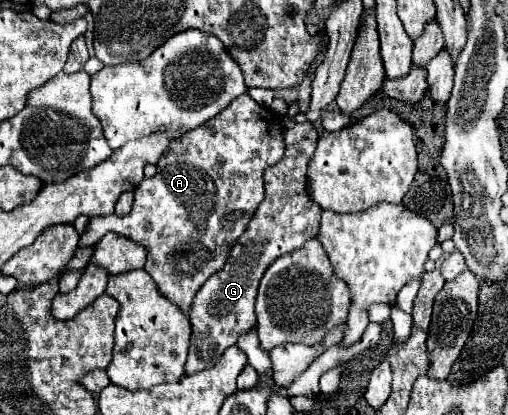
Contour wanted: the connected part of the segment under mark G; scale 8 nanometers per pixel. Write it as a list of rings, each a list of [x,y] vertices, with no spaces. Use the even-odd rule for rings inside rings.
[[[285,121],[283,123],[283,143],[287,143],[287,151],[283,155],[283,159],[271,167],[267,167],[267,171],[263,173],[263,181],[265,181],[265,197],[261,201],[261,205],[257,207],[257,211],[253,213],[245,233],[237,239],[235,247],[231,249],[231,255],[223,267],[223,271],[217,271],[215,275],[211,275],[207,279],[207,283],[197,291],[193,303],[191,303],[191,311],[189,311],[189,321],[193,327],[191,333],[191,347],[189,347],[189,357],[185,363],[185,373],[193,375],[197,371],[203,369],[211,369],[223,355],[223,351],[231,345],[237,343],[237,339],[245,333],[249,333],[255,327],[255,297],[257,297],[257,287],[259,281],[263,277],[263,273],[267,271],[267,267],[281,255],[293,253],[295,249],[303,247],[305,241],[317,237],[319,233],[319,221],[321,221],[321,207],[317,207],[317,203],[313,203],[305,191],[307,187],[307,163],[313,157],[315,149],[317,149],[317,139],[319,133],[311,123],[297,123],[297,121]]]

